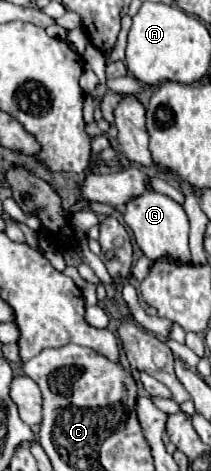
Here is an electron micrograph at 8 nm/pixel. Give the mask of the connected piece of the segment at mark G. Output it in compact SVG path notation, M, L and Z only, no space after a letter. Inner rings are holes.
M146 191L144 195L136 197L132 203L126 205L126 213L124 213L124 221L128 223L128 227L132 229L138 247L144 251L144 255L150 261L158 261L158 259L168 259L174 263L192 263L190 259L190 249L188 249L188 217L182 205L178 205L176 201L172 201L170 197L158 193L158 191Z

